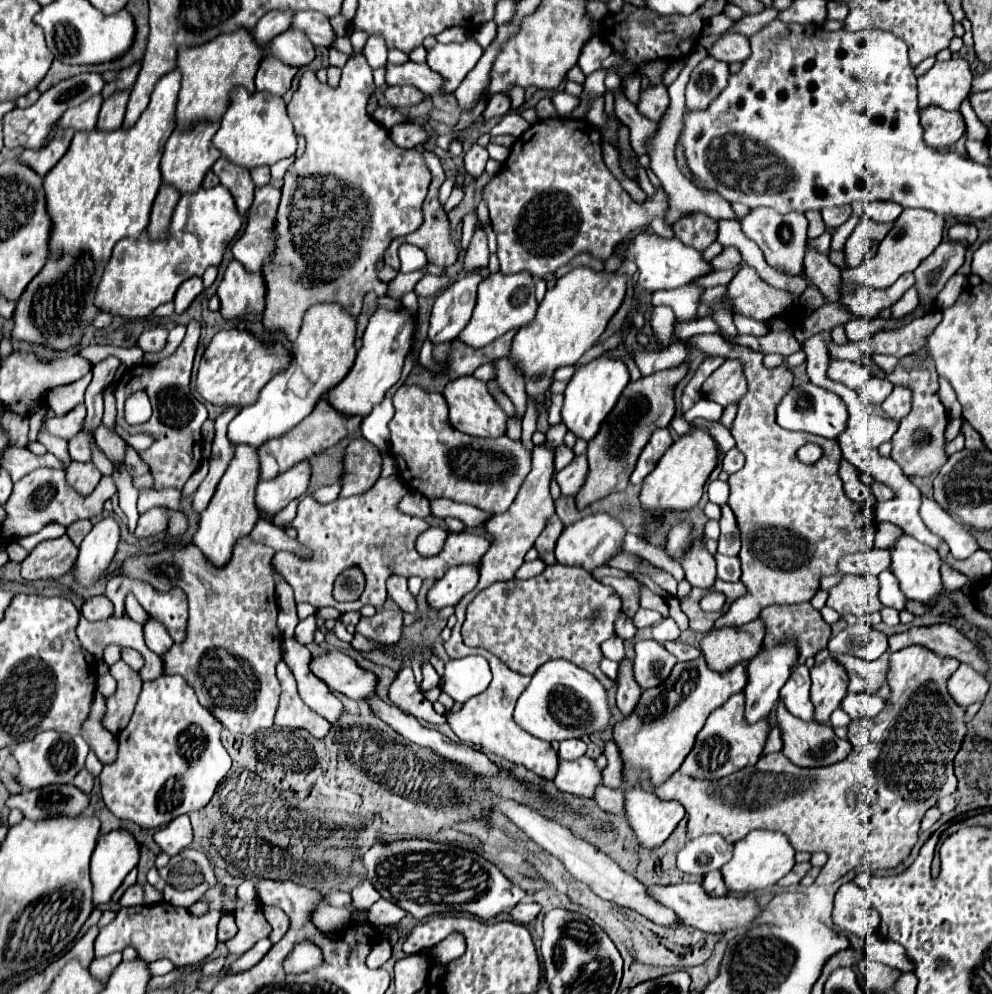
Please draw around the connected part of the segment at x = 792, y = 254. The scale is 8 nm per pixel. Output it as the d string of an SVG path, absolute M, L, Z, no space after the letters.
M751 208L749 214L741 218L741 228L747 238L751 238L763 252L765 260L777 268L785 270L787 274L799 274L803 270L803 256L805 256L805 242L807 242L807 218L801 212L779 214L773 208Z

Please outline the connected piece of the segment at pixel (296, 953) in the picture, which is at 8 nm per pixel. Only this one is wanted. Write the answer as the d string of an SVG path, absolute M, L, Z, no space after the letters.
M301 940L293 946L293 950L285 956L283 970L289 974L303 974L319 968L323 962L321 948L313 940Z

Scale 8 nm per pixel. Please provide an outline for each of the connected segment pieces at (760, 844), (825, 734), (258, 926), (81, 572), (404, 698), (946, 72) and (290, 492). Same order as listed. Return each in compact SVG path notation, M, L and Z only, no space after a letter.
M753 830L735 844L733 858L721 868L723 880L731 892L755 892L775 886L795 866L795 850L781 832Z
M779 702L777 706L777 726L783 738L783 754L797 766L805 766L805 768L829 766L843 760L851 750L851 742L837 738L831 726L821 726L821 722L803 722L801 718L793 718L793 714L785 710L783 702Z
M245 904L241 910L235 912L235 918L237 918L239 932L237 932L237 936L233 936L231 940L225 942L227 948L229 948L229 952L235 954L235 956L241 956L257 940L267 938L269 932L271 932L271 926L265 920L259 904Z
M111 516L101 518L85 536L85 540L79 546L75 570L75 578L83 586L89 586L93 580L97 580L99 574L109 566L119 544L119 536L121 536L119 522Z
M409 664L399 670L395 682L391 684L389 696L401 710L413 714L415 718L427 720L429 724L445 724L445 716L437 714L433 710L433 704L425 698L425 694L421 694Z
M965 58L935 62L935 66L919 78L919 106L929 104L959 110L961 102L971 94L973 72Z
M305 460L305 462L293 466L291 470L287 470L285 474L281 474L273 480L259 482L257 492L255 492L257 510L261 514L275 516L291 500L299 498L307 490L309 476L311 476L311 470L309 470L309 462Z

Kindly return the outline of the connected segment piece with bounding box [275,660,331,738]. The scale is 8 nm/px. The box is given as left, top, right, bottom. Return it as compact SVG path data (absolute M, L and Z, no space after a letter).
M281 660L277 664L277 678L281 687L279 710L275 714L277 726L289 726L289 728L305 728L313 736L323 738L329 732L331 725L325 718L321 718L317 712L309 710L305 702L301 702L301 696L297 689L297 682Z

